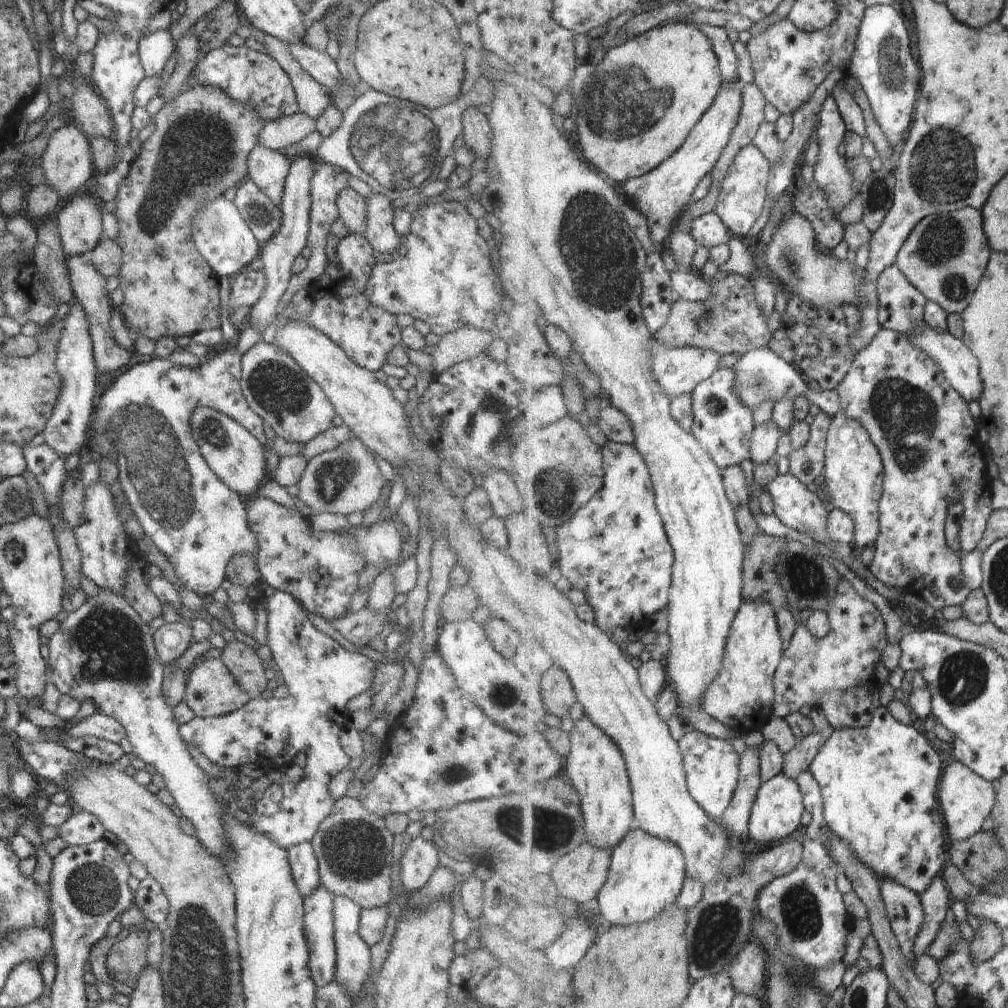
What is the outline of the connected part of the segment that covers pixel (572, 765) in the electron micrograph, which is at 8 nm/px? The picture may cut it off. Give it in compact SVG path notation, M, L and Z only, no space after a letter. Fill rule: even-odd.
M588 716L575 723L568 738L562 741L566 754L565 768L581 794L588 844L614 852L637 828L635 795L628 764L620 745Z

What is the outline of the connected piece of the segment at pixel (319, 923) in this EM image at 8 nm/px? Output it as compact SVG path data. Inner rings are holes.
M324 886L312 892L303 900L303 934L309 953L309 976L317 988L327 986L335 980L336 950L334 943L332 895Z

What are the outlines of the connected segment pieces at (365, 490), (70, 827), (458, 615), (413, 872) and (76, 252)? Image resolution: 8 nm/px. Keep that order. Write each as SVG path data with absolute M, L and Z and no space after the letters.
M355 438L308 459L307 468L296 485L300 491L297 498L310 508L312 515L332 513L352 517L355 511L363 511L378 501L384 478L374 456Z
M77 809L69 820L58 828L58 837L66 843L67 847L91 844L104 838L104 833L105 829L98 818Z
M469 585L450 586L441 601L442 621L448 623L471 618L478 606L478 598Z
M420 836L415 837L408 844L401 860L400 881L404 886L403 896L422 889L440 866L437 846L434 842L428 842Z
M83 194L62 203L54 215L65 257L84 255L98 246L104 238L102 212L95 195Z

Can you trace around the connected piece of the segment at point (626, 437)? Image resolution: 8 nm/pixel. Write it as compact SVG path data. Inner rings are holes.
M610 406L600 412L598 426L602 428L608 440L630 445L637 444L637 434L632 419L619 407Z

